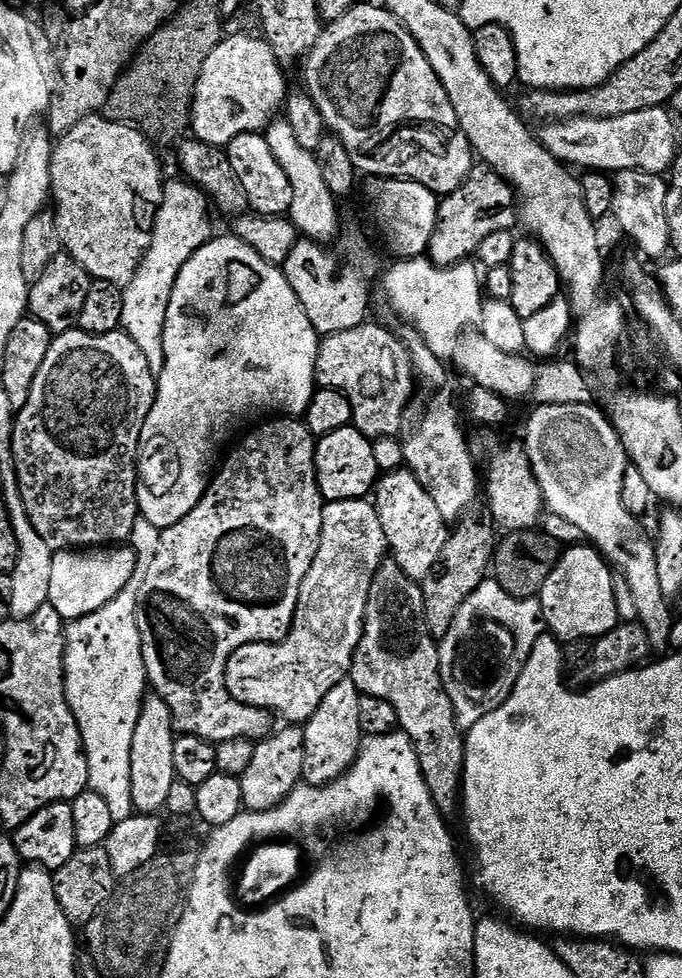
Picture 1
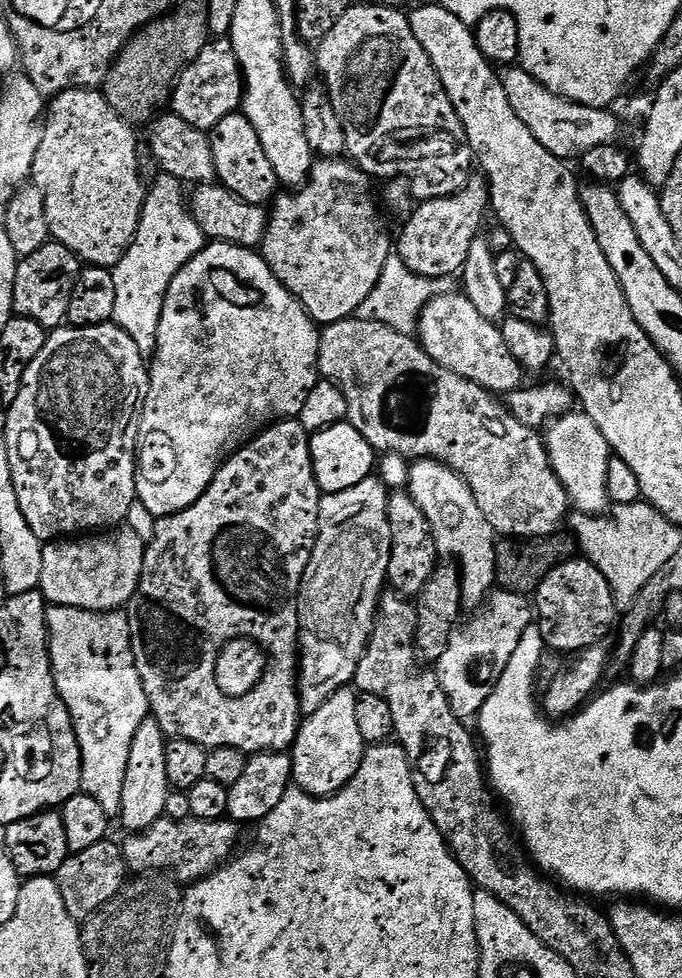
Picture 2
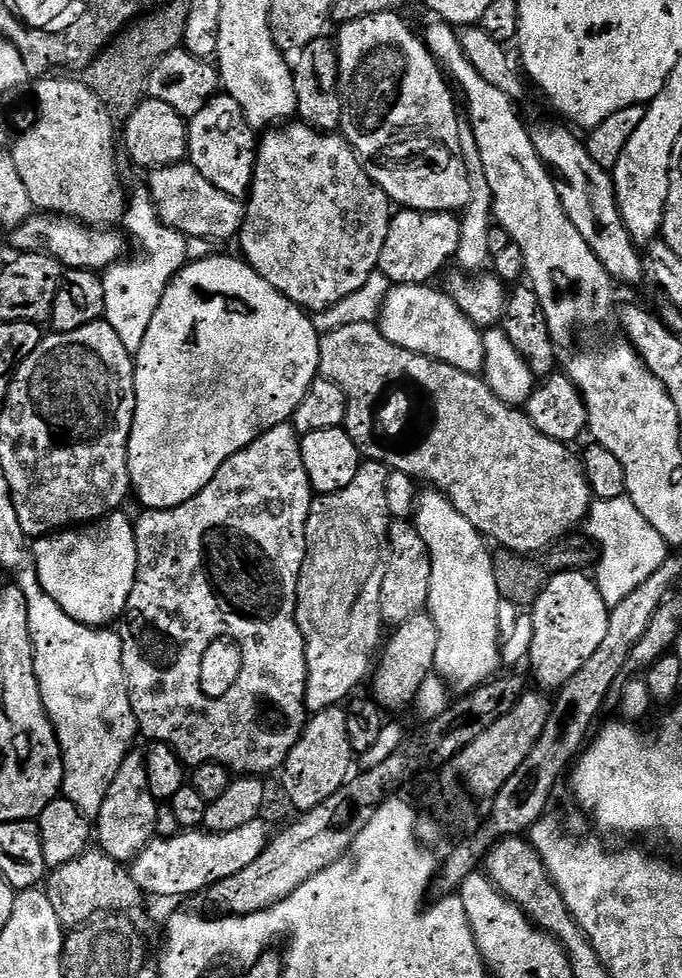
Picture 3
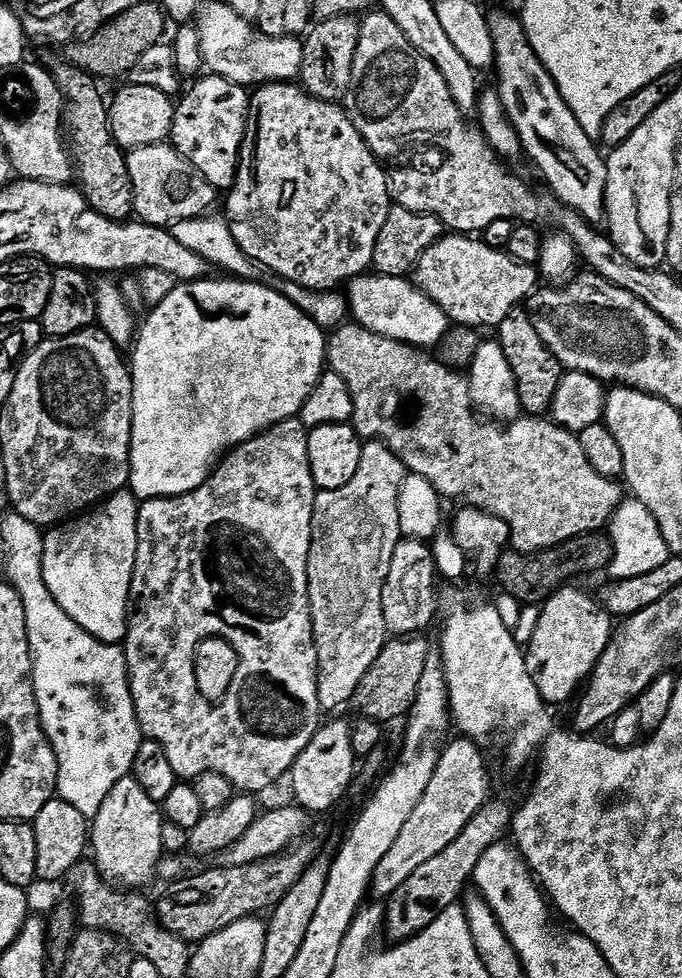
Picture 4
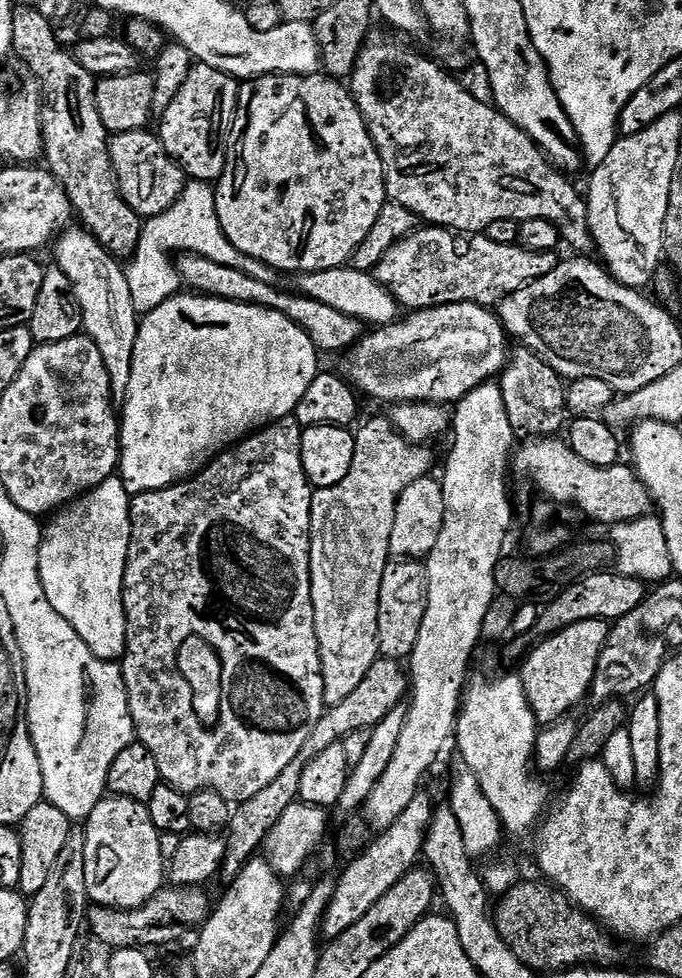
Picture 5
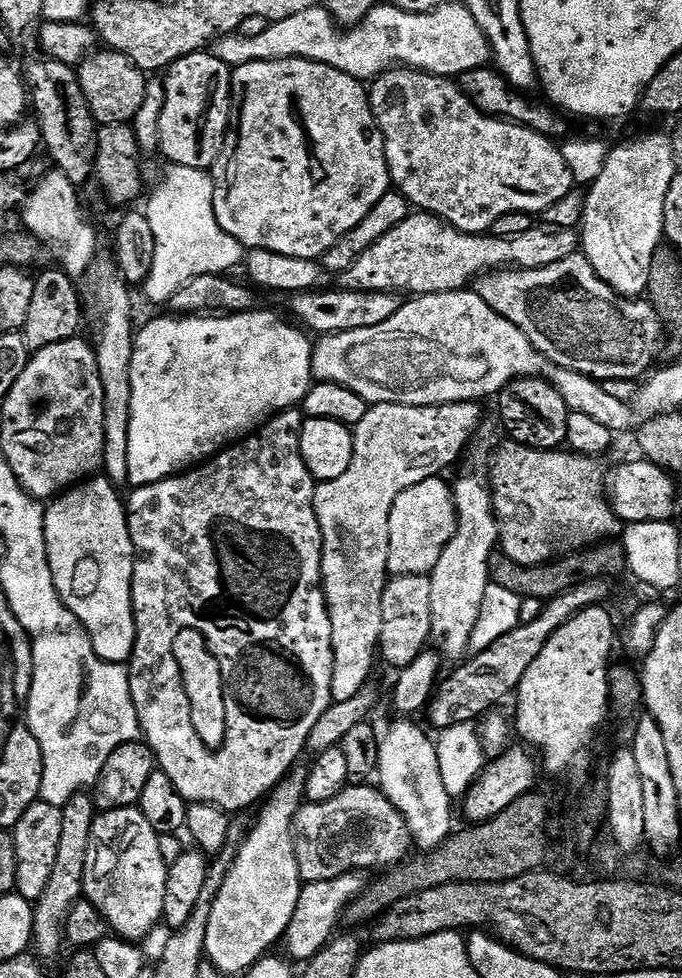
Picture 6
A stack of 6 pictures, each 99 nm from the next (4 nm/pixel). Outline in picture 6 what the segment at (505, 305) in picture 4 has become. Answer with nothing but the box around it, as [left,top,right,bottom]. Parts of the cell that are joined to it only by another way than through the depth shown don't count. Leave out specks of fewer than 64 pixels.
[339,211,578,297]

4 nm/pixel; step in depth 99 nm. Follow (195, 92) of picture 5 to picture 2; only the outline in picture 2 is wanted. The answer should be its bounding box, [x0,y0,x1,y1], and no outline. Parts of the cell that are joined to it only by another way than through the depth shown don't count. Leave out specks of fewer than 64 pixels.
[210,114,278,206]

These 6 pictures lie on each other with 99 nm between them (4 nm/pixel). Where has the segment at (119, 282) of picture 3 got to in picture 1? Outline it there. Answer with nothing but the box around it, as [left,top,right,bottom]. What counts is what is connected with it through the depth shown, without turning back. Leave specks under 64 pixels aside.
[121,179,214,374]

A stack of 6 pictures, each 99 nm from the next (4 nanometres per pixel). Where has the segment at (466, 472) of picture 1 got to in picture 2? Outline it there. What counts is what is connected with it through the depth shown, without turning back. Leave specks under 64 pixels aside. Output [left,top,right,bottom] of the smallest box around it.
[409,460,497,610]

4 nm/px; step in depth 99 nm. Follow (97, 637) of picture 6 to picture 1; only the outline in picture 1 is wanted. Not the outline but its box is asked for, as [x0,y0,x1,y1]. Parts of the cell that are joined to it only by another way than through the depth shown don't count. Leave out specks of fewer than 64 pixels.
[48,546,138,622]

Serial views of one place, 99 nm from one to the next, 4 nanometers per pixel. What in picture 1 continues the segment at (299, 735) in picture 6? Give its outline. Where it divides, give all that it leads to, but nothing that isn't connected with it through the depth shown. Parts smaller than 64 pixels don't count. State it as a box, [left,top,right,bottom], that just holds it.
[138,418,326,745]

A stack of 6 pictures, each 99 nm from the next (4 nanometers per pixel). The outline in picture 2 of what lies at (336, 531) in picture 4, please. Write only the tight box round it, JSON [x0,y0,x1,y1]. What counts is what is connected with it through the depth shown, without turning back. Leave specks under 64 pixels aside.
[298,478,392,714]

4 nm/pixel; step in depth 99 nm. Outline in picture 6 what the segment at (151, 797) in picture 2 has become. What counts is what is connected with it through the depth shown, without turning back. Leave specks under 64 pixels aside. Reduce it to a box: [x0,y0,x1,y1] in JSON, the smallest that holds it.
[82,807,168,942]

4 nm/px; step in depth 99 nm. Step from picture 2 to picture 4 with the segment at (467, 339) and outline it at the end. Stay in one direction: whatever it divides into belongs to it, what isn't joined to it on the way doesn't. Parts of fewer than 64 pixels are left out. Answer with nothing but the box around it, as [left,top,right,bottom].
[346,274,450,350]

